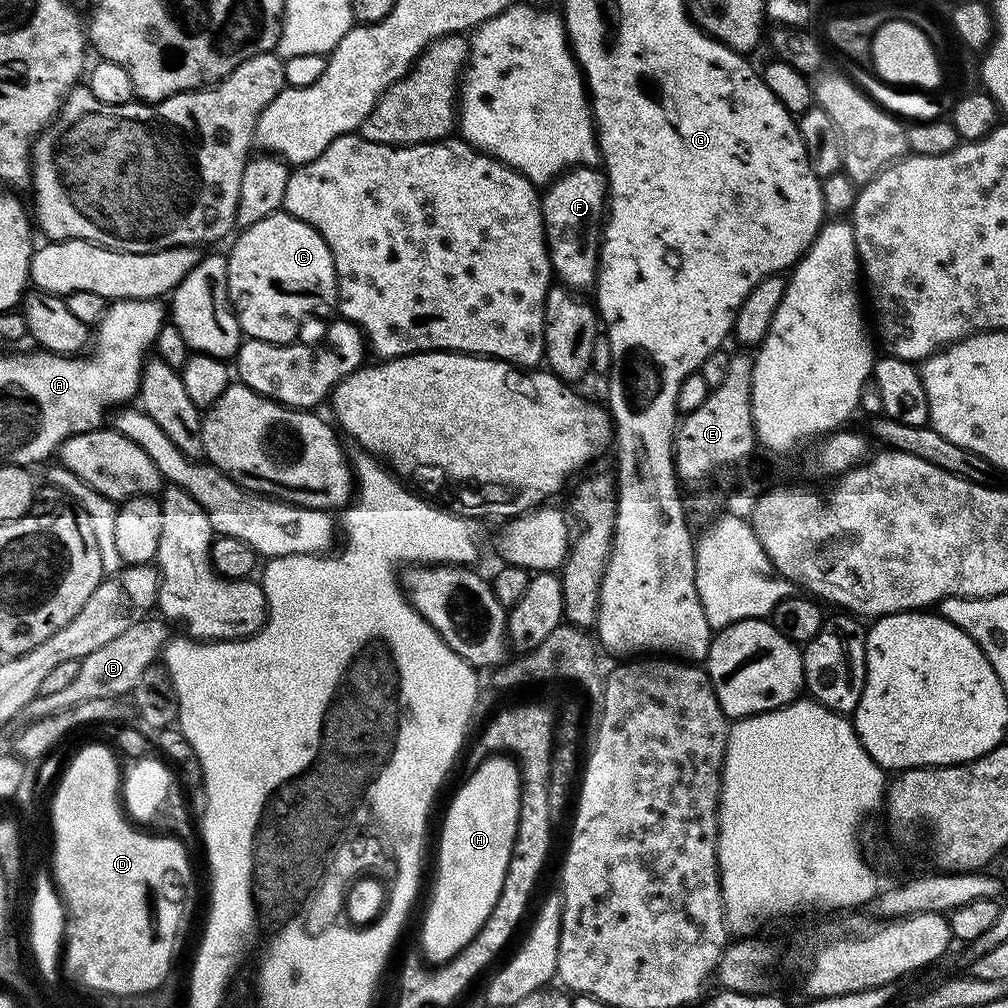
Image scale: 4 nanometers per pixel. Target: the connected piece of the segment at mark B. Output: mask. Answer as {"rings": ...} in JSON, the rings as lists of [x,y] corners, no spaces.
{"rings":[[[145,618],[134,622],[130,630],[118,634],[106,646],[94,650],[94,654],[86,654],[86,658],[80,661],[78,675],[62,690],[54,694],[40,694],[24,707],[22,716],[25,721],[41,720],[47,716],[53,716],[59,712],[70,710],[82,702],[94,702],[95,700],[115,701],[116,696],[126,697],[133,691],[142,672],[147,667],[155,665],[158,657],[163,653],[165,644],[170,639],[169,625],[163,619]]]}

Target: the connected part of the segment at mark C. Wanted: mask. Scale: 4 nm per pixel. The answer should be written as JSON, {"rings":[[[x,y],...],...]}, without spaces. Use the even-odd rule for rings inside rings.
{"rings":[[[281,210],[254,222],[254,226],[243,229],[241,236],[232,244],[232,253],[227,253],[228,295],[231,299],[240,331],[249,340],[265,340],[271,344],[290,344],[312,315],[320,316],[337,307],[336,267],[330,254],[330,246],[306,222],[289,216]]]}

